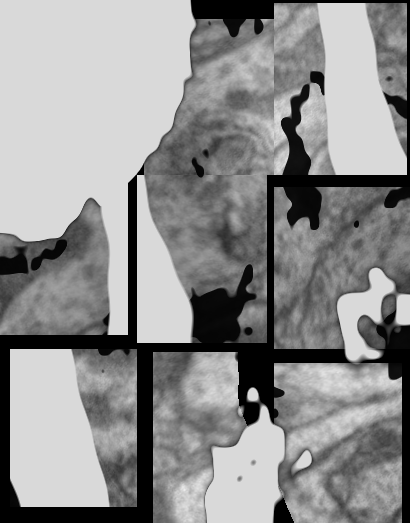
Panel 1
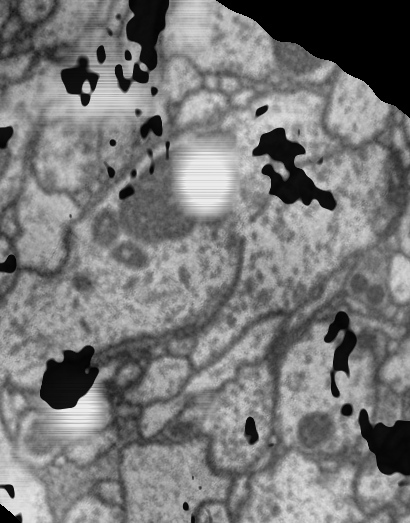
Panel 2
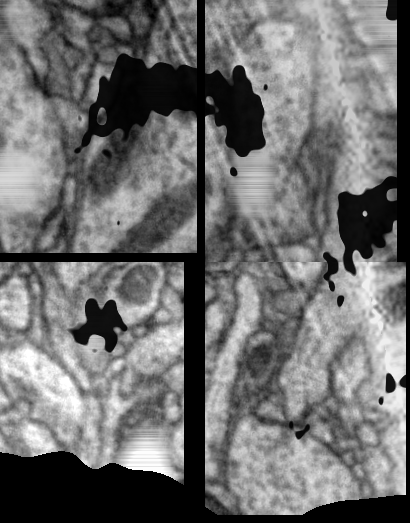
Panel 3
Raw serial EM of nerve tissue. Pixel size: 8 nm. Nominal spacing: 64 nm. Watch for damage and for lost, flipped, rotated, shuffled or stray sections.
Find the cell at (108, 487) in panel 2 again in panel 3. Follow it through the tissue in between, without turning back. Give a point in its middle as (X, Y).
(272, 407)

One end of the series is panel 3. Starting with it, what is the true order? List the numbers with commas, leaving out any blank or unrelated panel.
3, 1, 2

